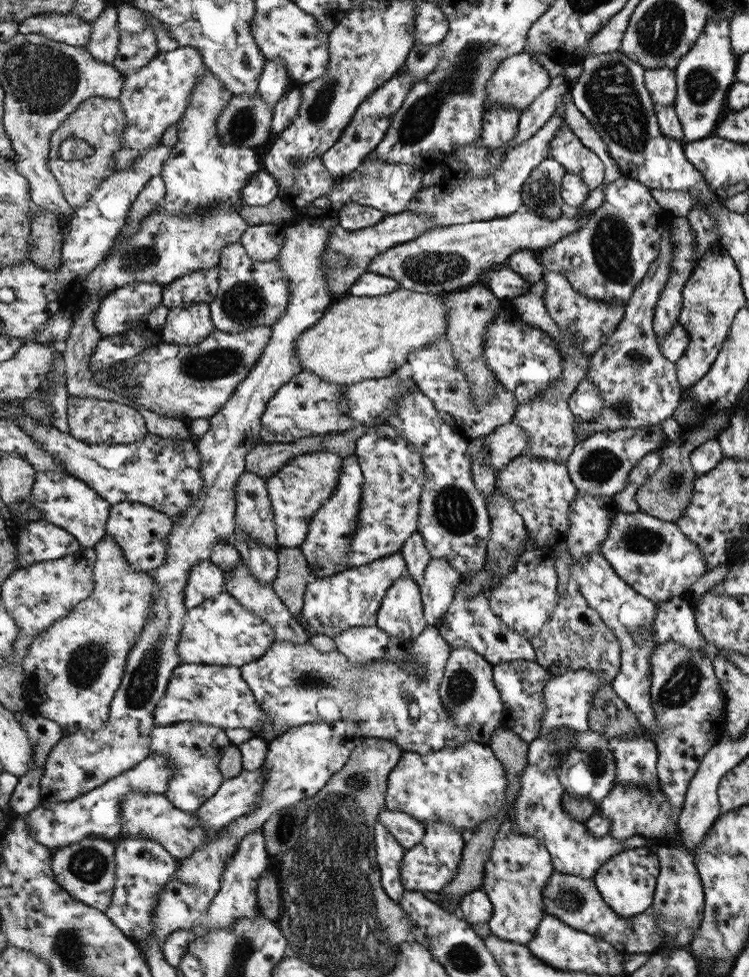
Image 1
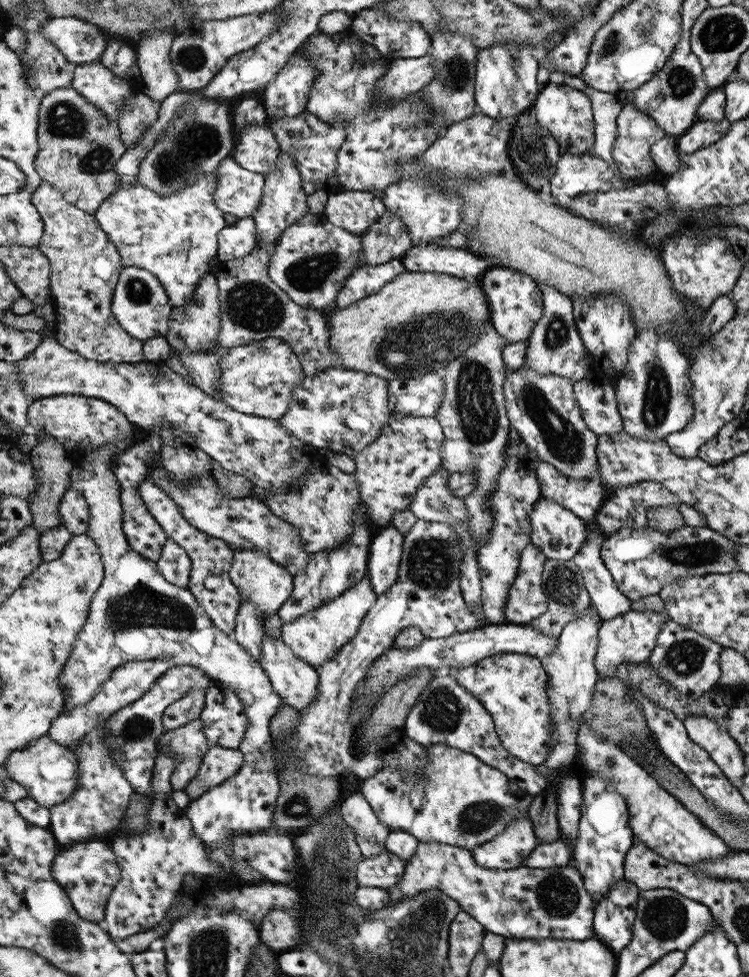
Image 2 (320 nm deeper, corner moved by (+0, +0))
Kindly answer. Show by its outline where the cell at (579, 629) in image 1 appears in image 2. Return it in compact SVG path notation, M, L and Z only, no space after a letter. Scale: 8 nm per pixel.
M548 559L547 564L543 566L542 585L547 595L547 612L542 617L530 621L528 625L542 634L547 634L549 637L558 640L565 624L579 619L588 607L594 608L594 606L591 604L581 570L572 562L572 559Z

